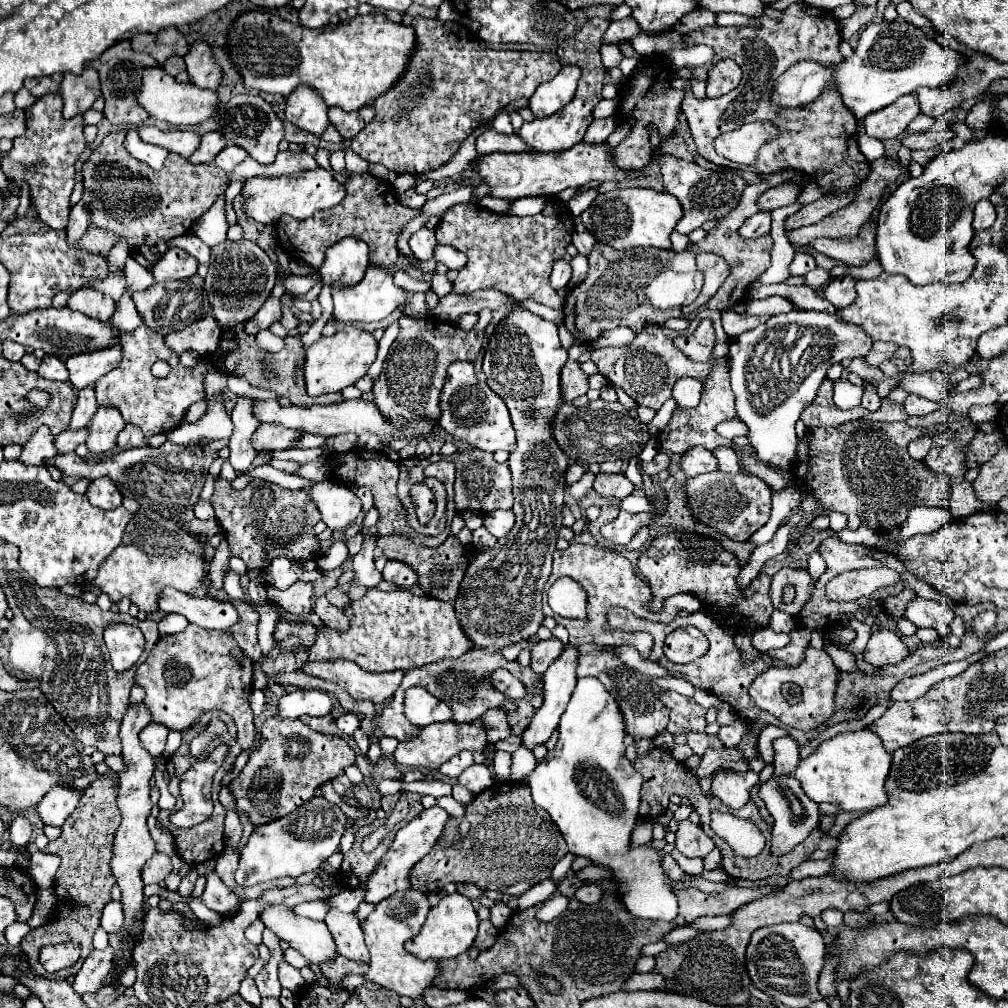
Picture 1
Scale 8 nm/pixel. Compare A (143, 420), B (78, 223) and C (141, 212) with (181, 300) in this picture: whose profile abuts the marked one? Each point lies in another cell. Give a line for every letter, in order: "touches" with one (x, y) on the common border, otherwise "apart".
A: touches (153, 329)
B: apart
C: apart

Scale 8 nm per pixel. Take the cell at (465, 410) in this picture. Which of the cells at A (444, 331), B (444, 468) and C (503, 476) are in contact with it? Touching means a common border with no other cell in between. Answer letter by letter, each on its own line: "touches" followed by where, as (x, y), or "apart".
A: touches (444, 383)
B: apart
C: touches (483, 450)

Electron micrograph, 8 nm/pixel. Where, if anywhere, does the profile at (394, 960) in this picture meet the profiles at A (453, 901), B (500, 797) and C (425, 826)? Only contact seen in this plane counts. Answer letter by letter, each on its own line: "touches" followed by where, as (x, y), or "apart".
A: touches (415, 935)
B: touches (420, 890)
C: touches (392, 894)

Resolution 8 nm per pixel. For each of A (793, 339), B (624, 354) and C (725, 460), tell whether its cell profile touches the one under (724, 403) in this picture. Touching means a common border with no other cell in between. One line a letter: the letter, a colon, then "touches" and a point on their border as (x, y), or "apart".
A: touches (731, 388)
B: touches (709, 372)
C: touches (719, 446)

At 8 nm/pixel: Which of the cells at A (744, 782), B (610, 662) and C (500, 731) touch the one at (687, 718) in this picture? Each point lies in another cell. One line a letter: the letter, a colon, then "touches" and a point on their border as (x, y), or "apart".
A: apart
B: touches (666, 709)
C: apart

